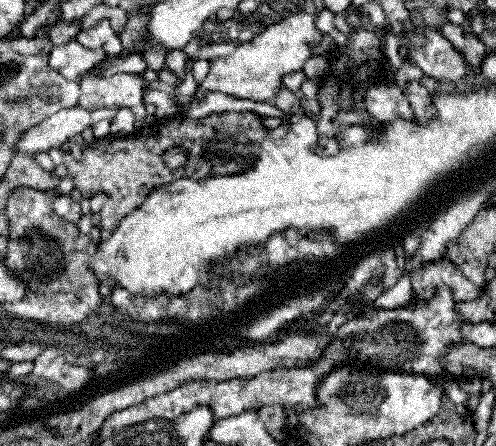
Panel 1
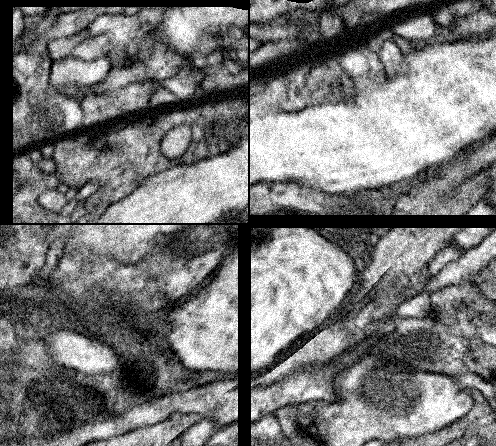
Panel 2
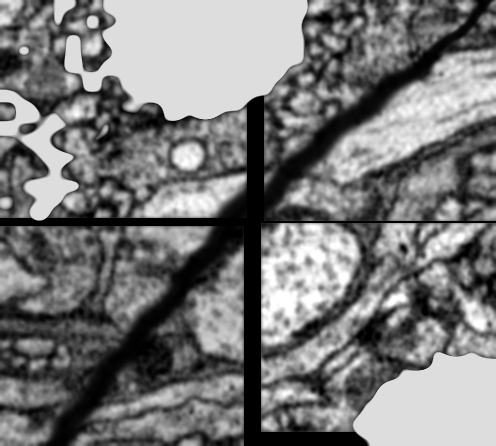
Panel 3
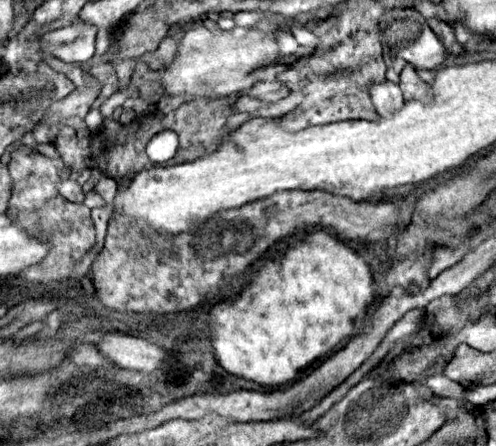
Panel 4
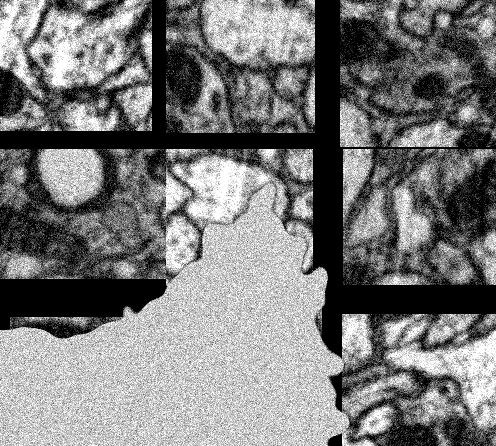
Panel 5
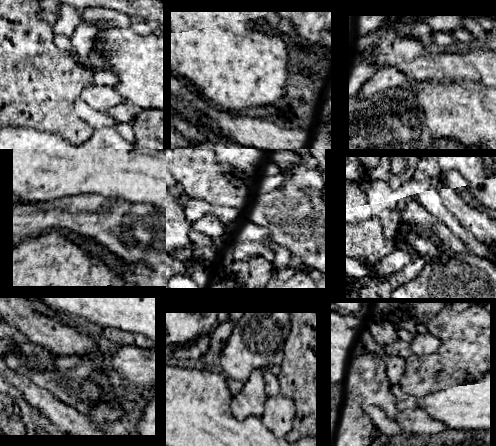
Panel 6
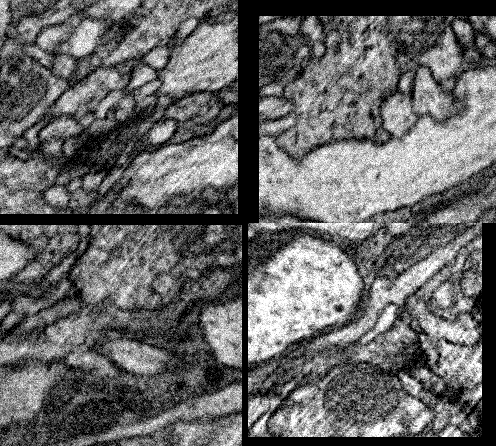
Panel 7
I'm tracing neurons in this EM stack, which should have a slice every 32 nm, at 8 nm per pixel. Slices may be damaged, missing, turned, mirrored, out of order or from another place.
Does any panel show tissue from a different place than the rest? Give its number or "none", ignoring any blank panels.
5

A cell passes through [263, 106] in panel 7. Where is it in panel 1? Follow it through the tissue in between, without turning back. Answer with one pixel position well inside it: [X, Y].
[286, 100]

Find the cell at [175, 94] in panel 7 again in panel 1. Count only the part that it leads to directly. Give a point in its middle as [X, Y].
[255, 73]

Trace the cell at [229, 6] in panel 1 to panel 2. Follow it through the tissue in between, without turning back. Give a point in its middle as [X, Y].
[182, 27]

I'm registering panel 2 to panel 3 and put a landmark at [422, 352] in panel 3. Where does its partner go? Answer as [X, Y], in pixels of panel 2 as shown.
[437, 360]

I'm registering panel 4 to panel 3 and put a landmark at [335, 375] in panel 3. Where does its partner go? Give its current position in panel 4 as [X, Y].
[333, 409]

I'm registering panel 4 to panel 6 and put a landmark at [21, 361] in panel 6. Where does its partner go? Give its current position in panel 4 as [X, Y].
[492, 224]

